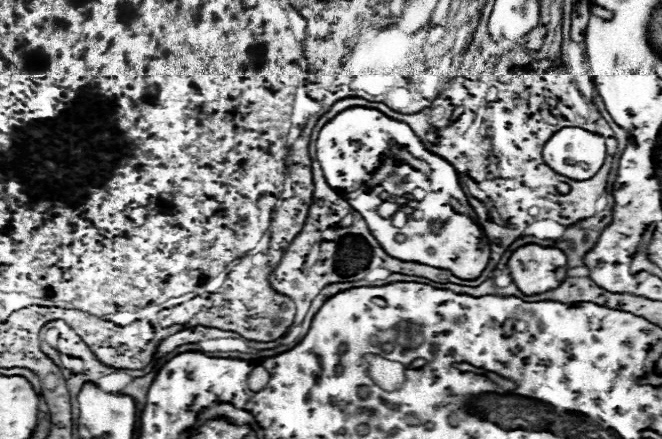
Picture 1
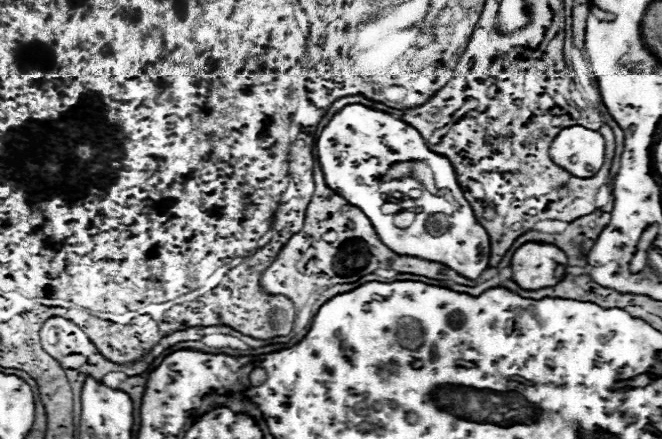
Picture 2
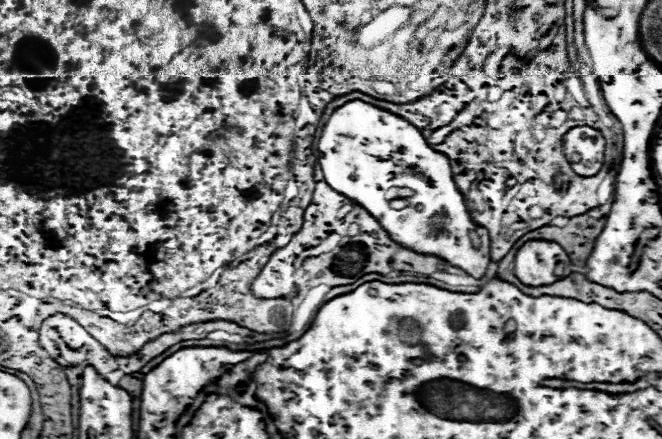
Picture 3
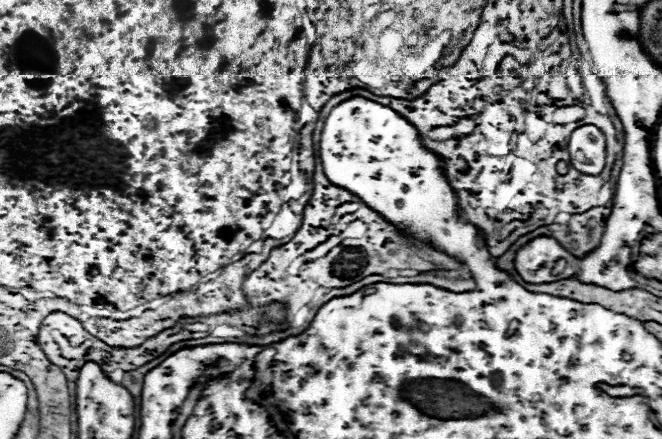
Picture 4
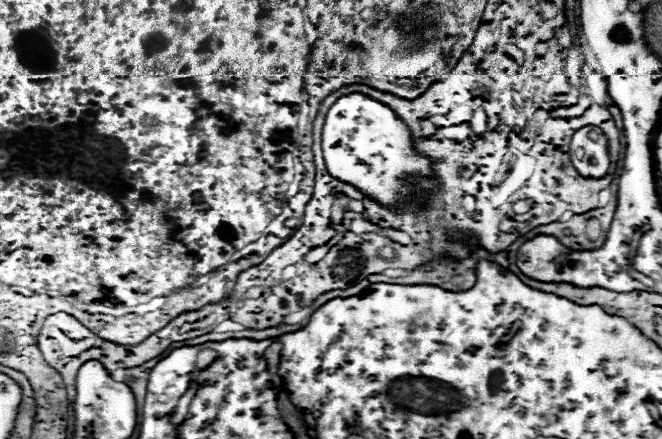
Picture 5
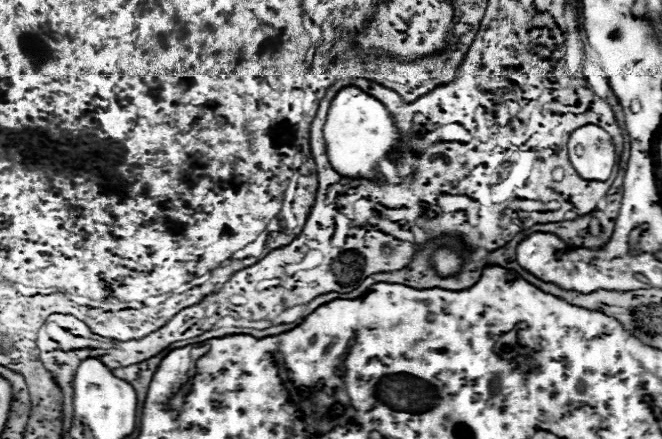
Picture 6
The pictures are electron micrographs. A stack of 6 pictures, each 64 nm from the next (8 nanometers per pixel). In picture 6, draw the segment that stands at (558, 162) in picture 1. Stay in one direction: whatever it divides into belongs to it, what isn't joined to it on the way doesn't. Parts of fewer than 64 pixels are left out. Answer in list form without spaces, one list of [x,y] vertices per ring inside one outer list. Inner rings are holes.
[[[586,124],[570,134],[568,156],[584,180],[606,180],[616,162],[612,138],[596,124]]]

